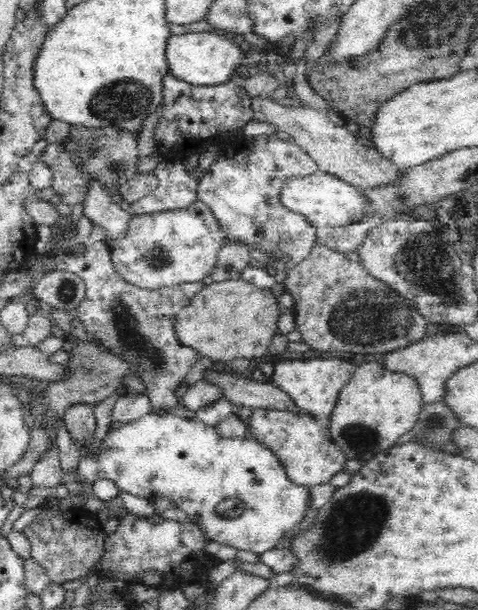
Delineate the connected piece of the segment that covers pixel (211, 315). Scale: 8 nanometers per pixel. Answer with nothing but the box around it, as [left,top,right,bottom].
[178,279,284,361]

